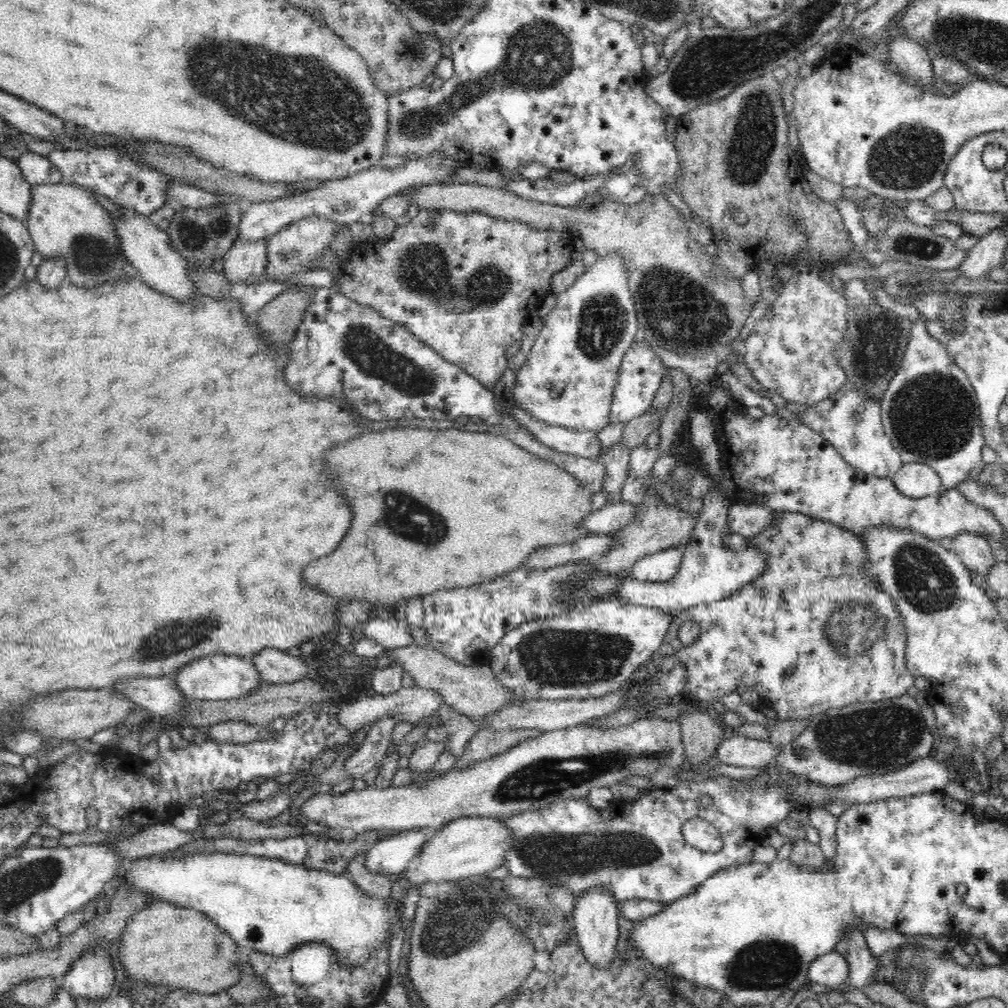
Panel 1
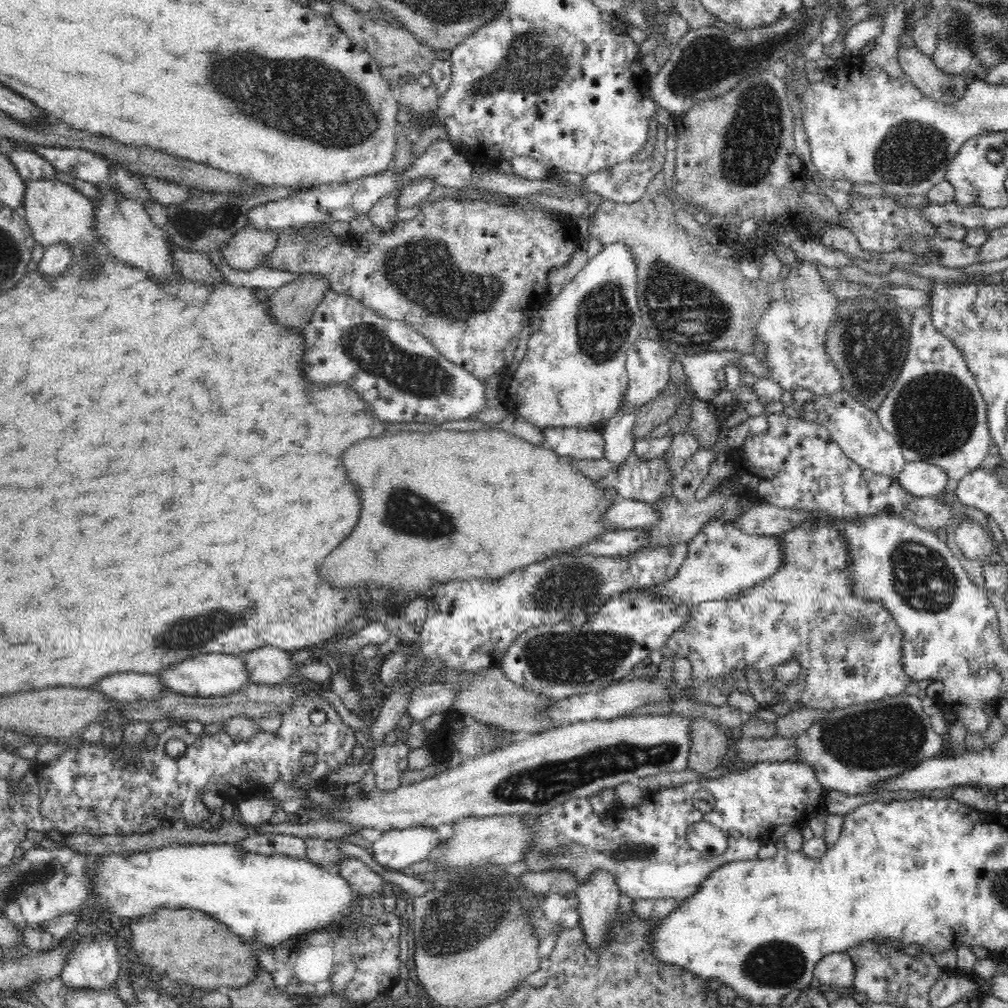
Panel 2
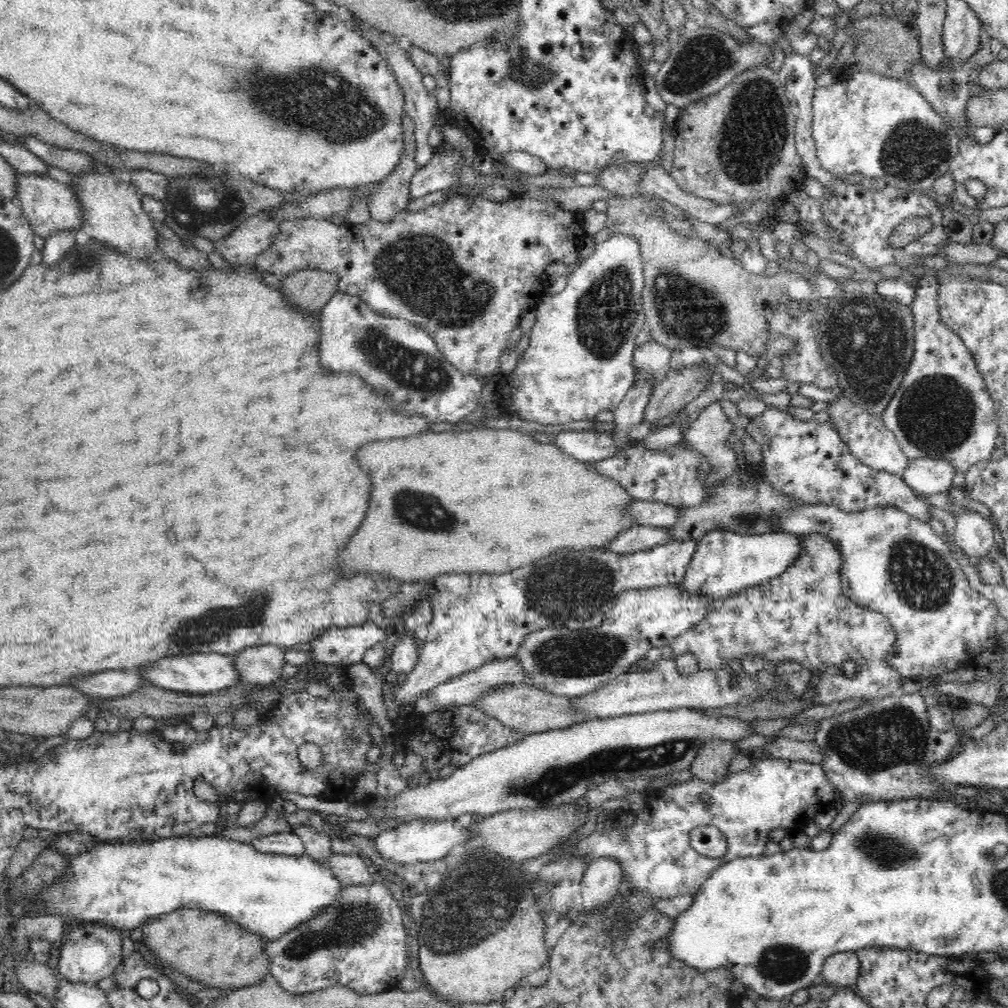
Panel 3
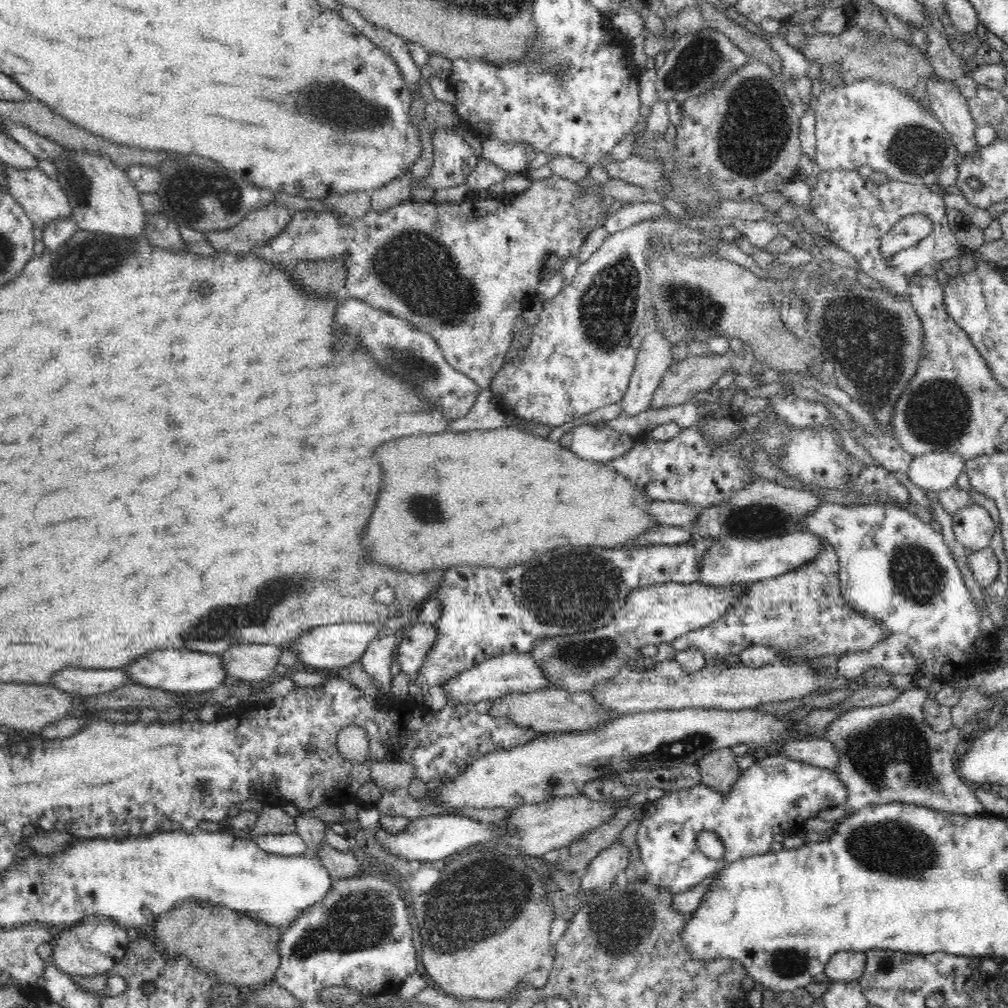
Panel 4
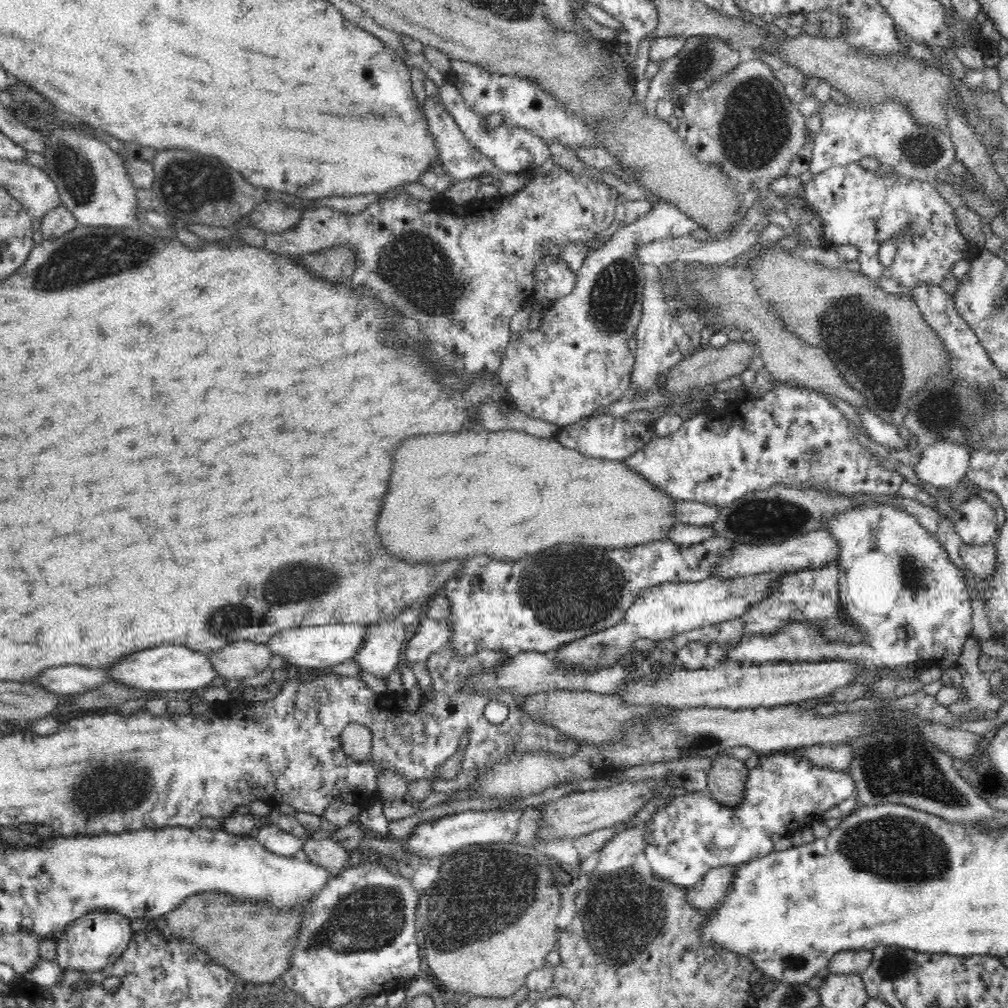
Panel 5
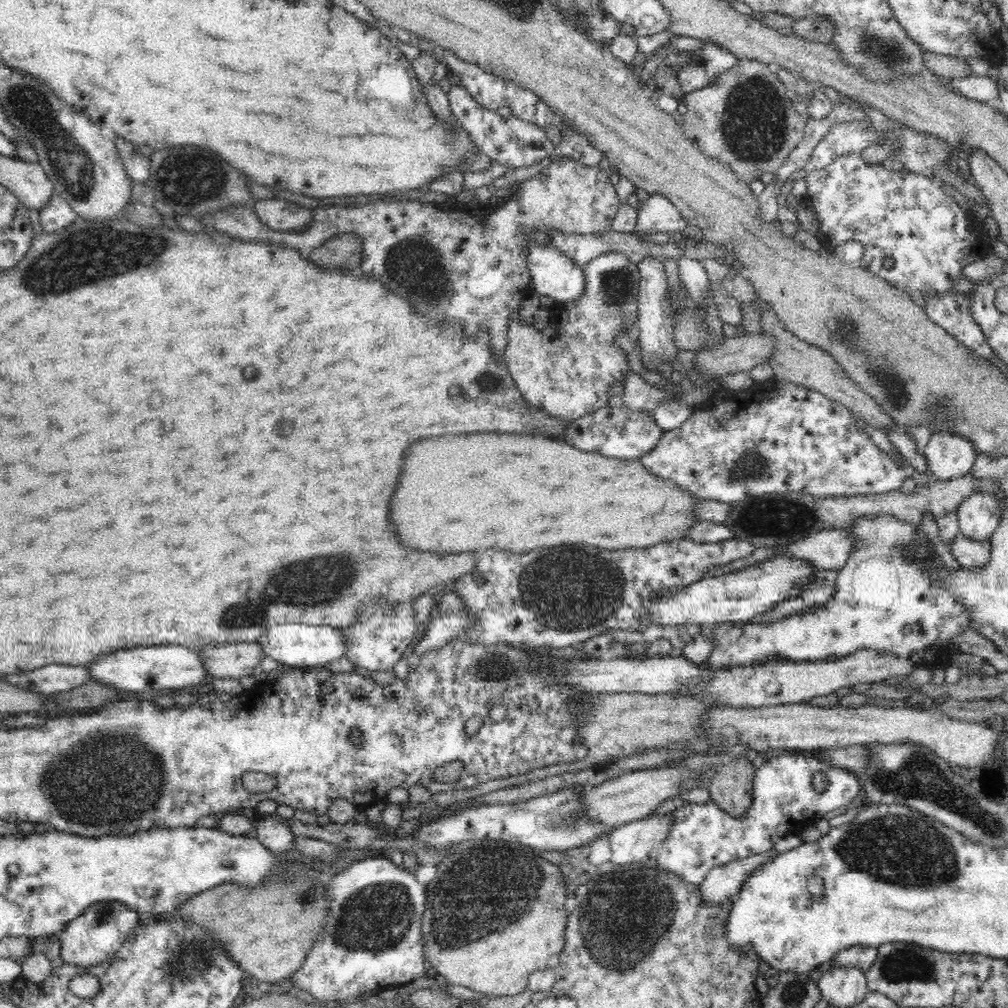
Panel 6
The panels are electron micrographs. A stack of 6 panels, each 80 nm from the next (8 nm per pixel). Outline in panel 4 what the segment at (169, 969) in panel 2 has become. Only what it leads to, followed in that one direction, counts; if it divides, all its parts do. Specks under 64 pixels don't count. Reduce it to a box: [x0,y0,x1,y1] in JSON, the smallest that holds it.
[151,901,282,987]

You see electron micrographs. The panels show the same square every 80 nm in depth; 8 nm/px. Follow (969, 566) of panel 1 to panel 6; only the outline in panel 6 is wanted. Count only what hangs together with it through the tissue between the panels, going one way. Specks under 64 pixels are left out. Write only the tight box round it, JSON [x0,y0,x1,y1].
[957,493,1000,540]

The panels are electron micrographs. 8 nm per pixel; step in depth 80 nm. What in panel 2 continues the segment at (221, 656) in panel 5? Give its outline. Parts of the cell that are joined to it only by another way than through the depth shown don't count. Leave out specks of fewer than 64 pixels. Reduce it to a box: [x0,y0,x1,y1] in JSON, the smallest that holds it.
[244,646,300,685]

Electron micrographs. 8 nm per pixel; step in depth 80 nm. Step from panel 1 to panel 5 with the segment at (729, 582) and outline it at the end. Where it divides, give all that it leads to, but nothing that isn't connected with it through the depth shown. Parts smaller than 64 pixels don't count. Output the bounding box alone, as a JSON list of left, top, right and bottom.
[710,530,839,579]

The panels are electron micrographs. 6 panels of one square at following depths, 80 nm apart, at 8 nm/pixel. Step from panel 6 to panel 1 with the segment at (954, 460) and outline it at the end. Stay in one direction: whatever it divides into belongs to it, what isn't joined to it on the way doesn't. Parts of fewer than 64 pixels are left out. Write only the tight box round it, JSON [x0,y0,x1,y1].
[892,464,940,498]

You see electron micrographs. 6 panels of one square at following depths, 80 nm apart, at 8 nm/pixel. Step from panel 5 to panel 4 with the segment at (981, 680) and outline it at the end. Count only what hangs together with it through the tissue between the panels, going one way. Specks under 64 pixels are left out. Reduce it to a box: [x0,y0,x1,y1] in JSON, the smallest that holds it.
[822,687,995,818]

